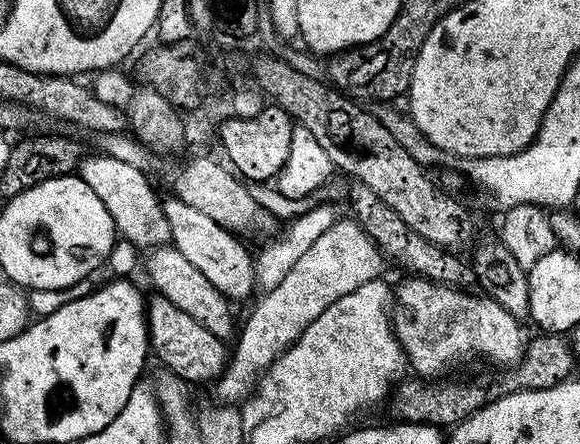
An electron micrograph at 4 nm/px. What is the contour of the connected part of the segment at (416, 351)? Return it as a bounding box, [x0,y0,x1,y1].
[393,276,525,376]

